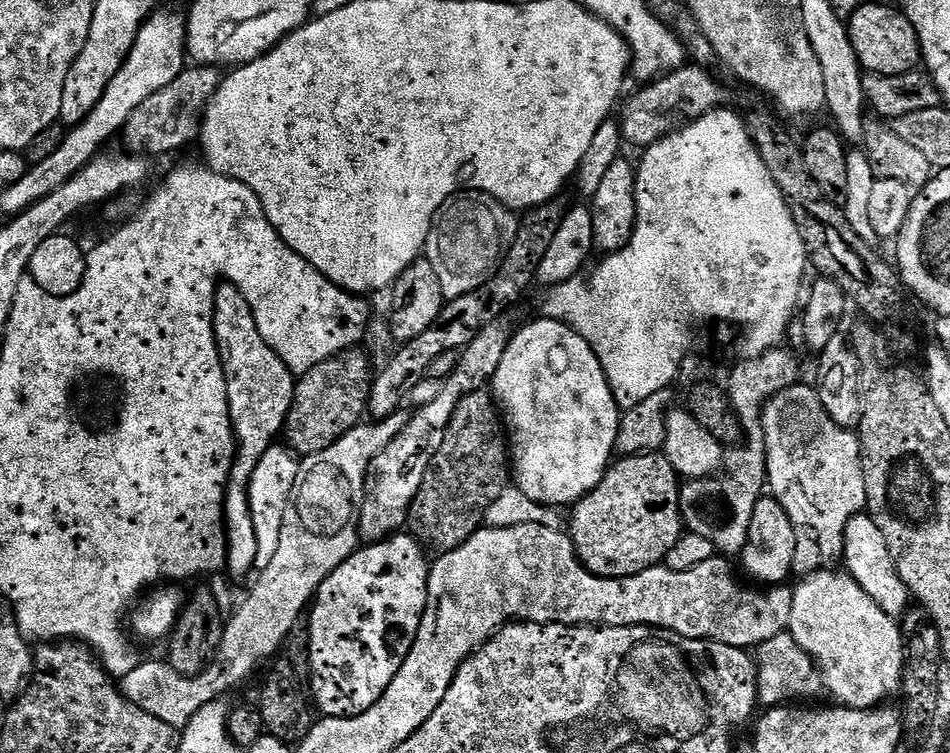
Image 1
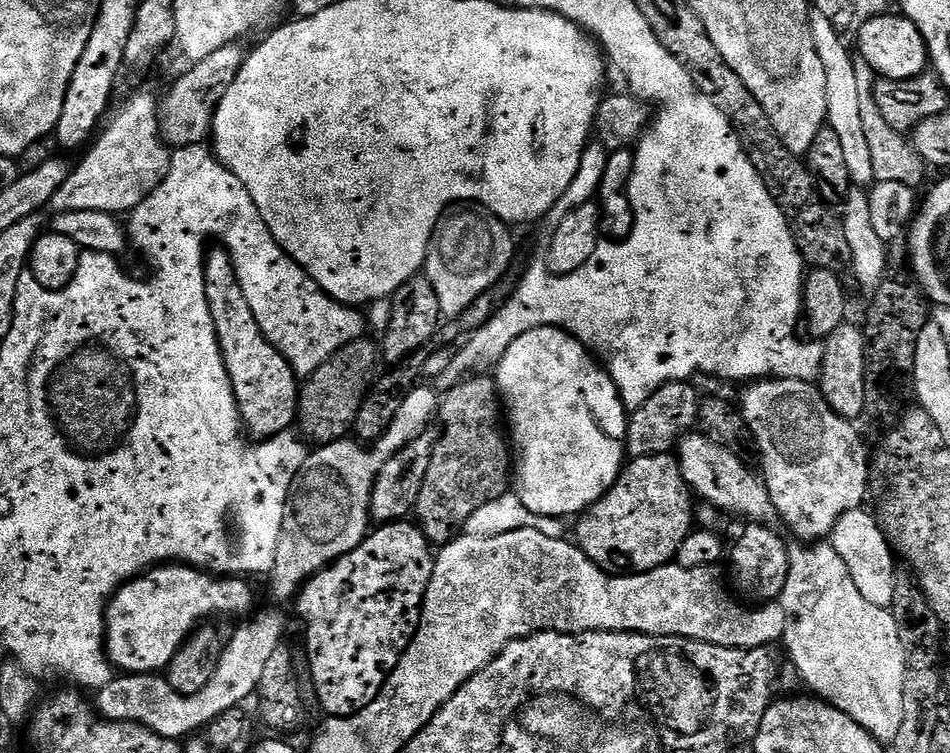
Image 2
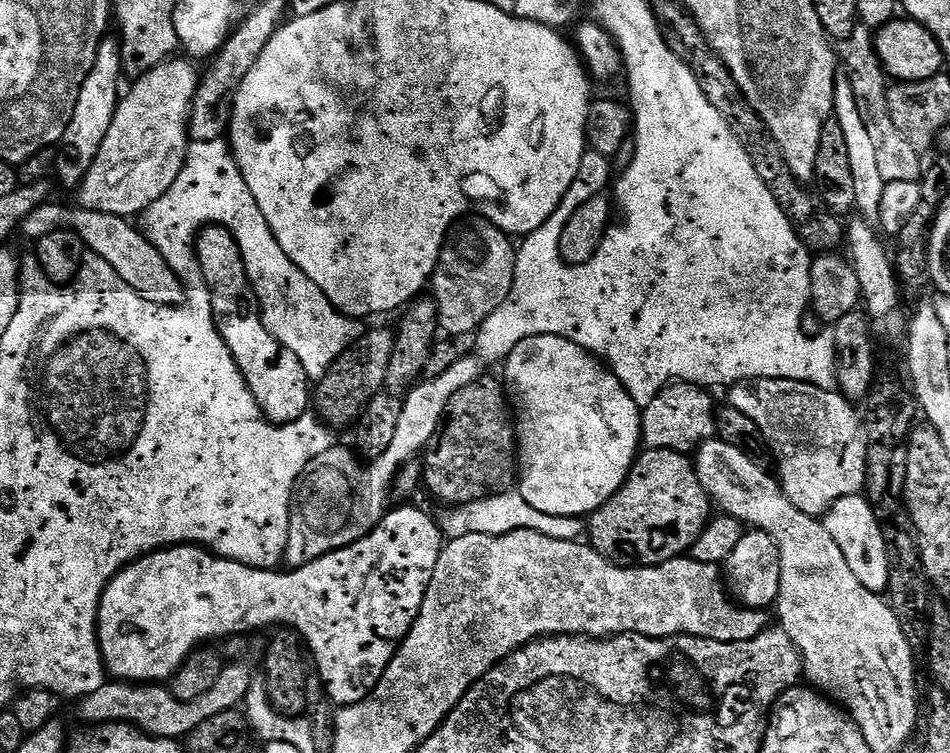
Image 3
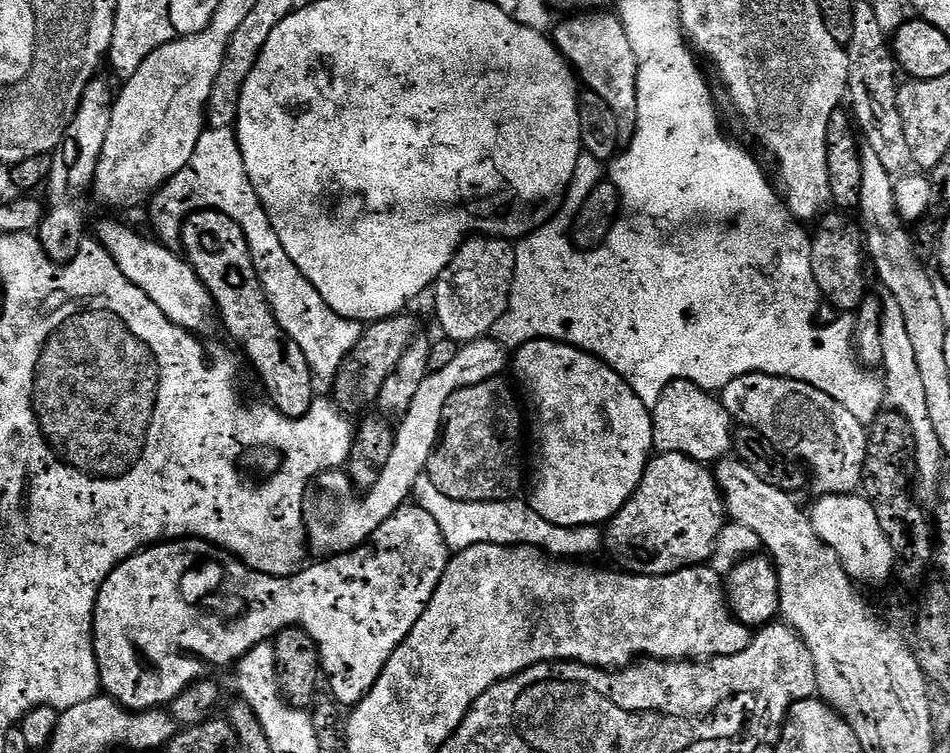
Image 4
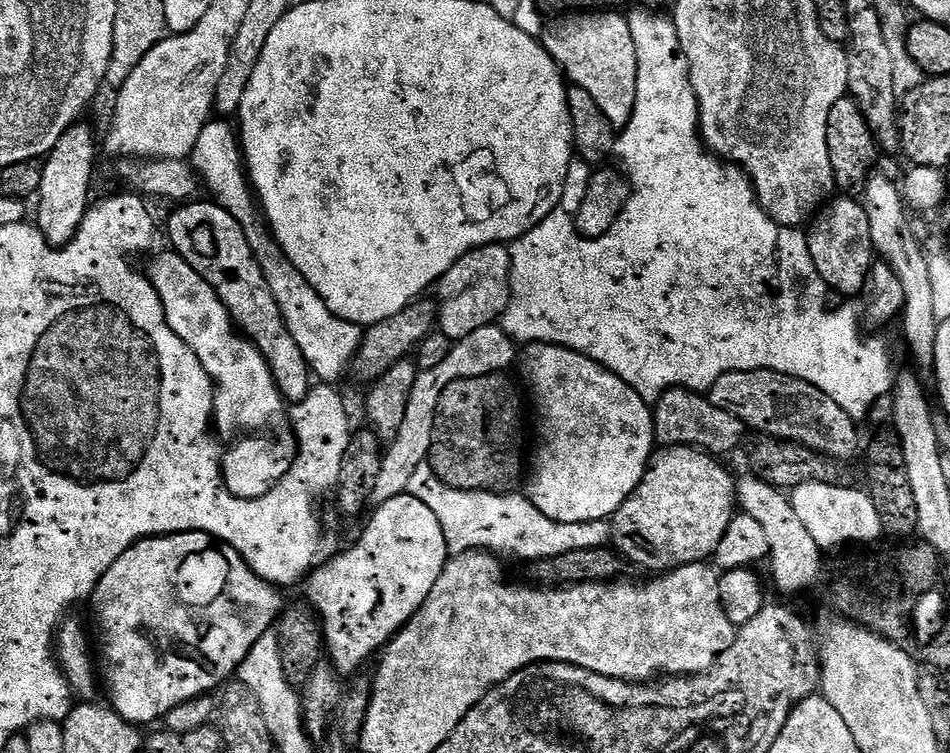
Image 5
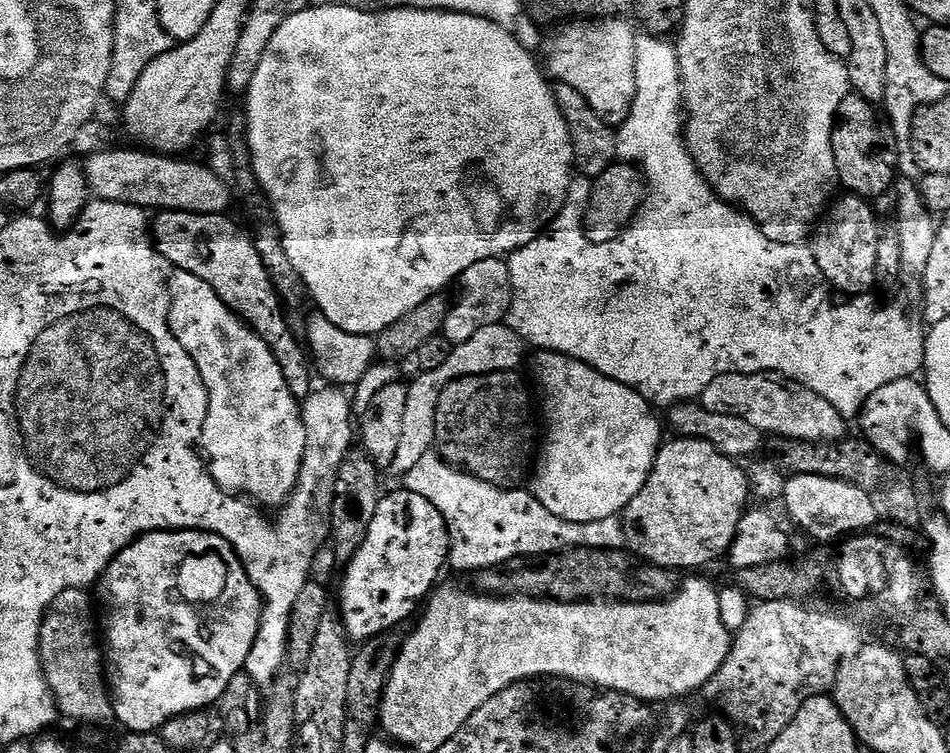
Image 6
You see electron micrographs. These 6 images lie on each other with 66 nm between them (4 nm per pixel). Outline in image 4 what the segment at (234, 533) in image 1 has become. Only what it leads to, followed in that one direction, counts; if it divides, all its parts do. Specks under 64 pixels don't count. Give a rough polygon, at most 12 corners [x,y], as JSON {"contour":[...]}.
{"contour":[[184,221],[182,252],[273,409],[302,418],[312,368],[278,326],[242,230]]}

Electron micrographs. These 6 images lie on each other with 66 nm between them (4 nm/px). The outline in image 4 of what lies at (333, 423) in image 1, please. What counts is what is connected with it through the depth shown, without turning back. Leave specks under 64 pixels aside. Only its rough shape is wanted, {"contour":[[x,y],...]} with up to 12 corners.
{"contour":[[409,314],[373,320],[330,382],[345,414],[375,405],[414,342]]}

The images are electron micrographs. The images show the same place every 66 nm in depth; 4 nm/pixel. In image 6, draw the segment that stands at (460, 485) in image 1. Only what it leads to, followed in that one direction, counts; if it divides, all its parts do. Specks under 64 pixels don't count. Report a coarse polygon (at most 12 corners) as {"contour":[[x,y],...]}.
{"contour":[[516,372],[450,382],[439,455],[504,491],[526,480],[538,416]]}

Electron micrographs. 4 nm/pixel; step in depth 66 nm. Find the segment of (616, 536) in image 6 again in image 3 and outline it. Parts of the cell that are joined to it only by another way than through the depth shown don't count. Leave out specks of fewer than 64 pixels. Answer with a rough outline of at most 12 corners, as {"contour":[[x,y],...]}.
{"contour":[[519,491],[453,507],[438,523],[448,540],[534,531],[580,540],[578,516],[534,510]]}

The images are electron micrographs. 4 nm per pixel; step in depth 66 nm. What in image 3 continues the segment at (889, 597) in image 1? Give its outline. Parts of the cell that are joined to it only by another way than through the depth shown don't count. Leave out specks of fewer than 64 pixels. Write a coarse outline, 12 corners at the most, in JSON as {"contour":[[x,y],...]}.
{"contour":[[834,501],[822,523],[871,592],[887,593],[890,562],[876,509]]}

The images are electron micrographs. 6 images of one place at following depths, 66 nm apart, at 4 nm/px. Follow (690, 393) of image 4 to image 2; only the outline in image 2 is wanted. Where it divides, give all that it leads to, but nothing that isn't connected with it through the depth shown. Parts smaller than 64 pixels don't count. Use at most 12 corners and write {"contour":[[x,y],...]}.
{"contour":[[661,384],[628,417],[629,457],[663,456],[693,431],[701,393]]}

